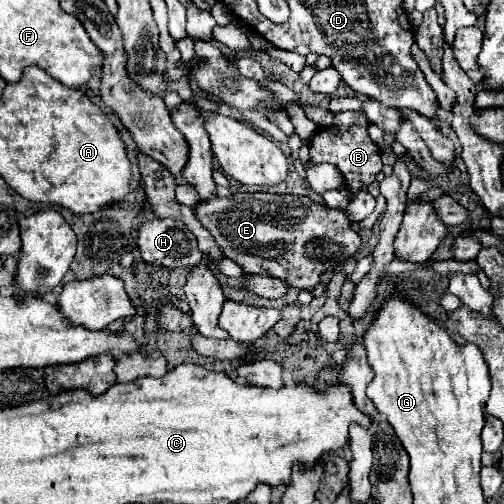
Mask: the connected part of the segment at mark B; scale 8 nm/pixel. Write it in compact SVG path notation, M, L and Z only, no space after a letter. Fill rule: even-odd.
M339 112L335 116L333 128L319 128L315 138L309 144L311 162L313 164L321 164L321 162L333 164L343 174L345 186L351 192L351 196L355 196L361 188L367 188L383 168L381 150L369 138L367 126L369 126L369 122L363 112Z

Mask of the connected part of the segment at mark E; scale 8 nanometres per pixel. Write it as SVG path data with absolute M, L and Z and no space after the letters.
M233 194L229 198L211 198L195 206L197 220L211 232L225 258L237 262L247 274L269 274L285 280L293 288L313 288L325 270L337 270L361 244L361 236L351 230L351 220L343 210L315 204L309 196L291 194Z

